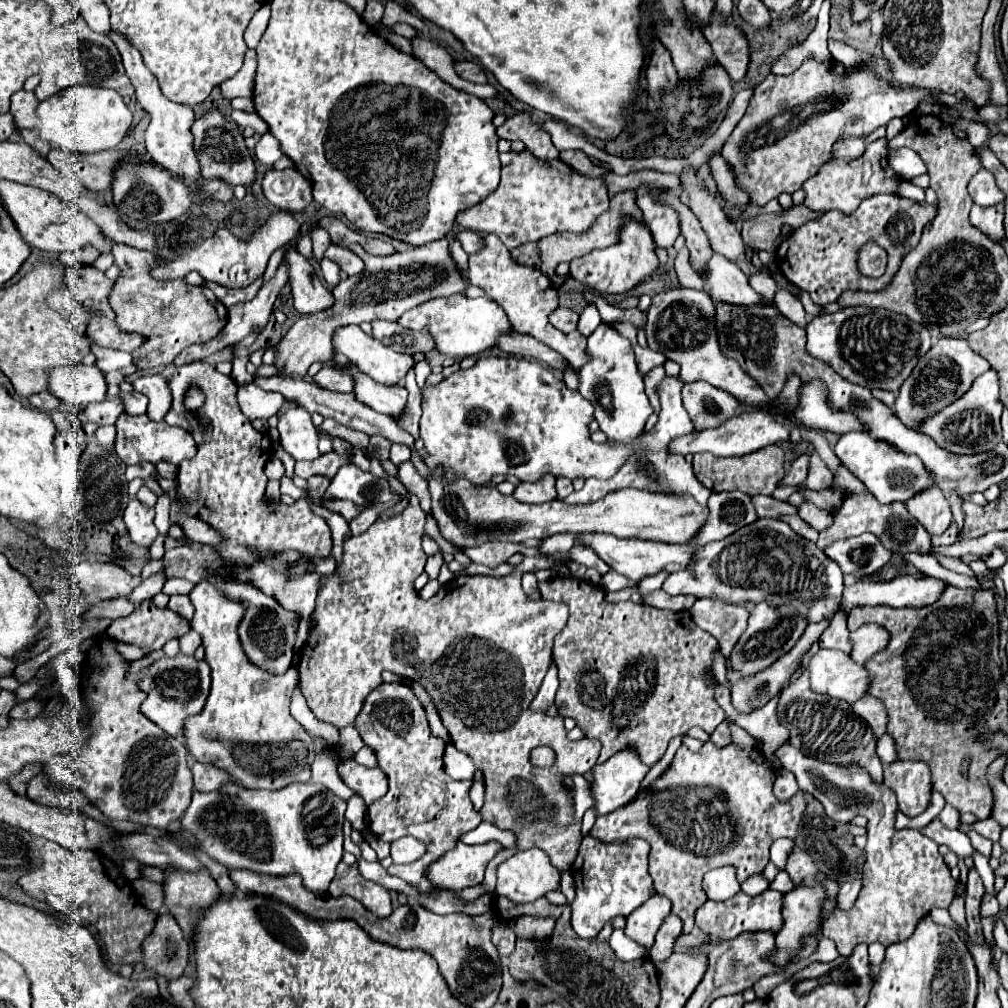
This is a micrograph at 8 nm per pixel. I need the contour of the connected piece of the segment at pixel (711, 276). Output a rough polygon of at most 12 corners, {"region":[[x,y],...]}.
{"region":[[713,253],[699,273],[713,301],[765,303],[747,275]]}

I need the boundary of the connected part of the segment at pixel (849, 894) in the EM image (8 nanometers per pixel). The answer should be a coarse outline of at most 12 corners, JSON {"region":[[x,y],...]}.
{"region":[[861,879],[843,883],[837,897],[839,909],[851,909],[861,889]]}

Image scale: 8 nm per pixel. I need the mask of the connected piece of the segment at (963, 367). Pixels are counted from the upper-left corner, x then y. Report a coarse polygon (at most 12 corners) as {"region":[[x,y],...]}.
{"region":[[939,339],[895,399],[921,425],[989,369],[965,339]]}

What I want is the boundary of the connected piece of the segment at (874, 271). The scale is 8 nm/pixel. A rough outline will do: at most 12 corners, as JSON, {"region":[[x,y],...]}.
{"region":[[867,243],[859,251],[859,271],[879,277],[887,267],[885,249]]}

